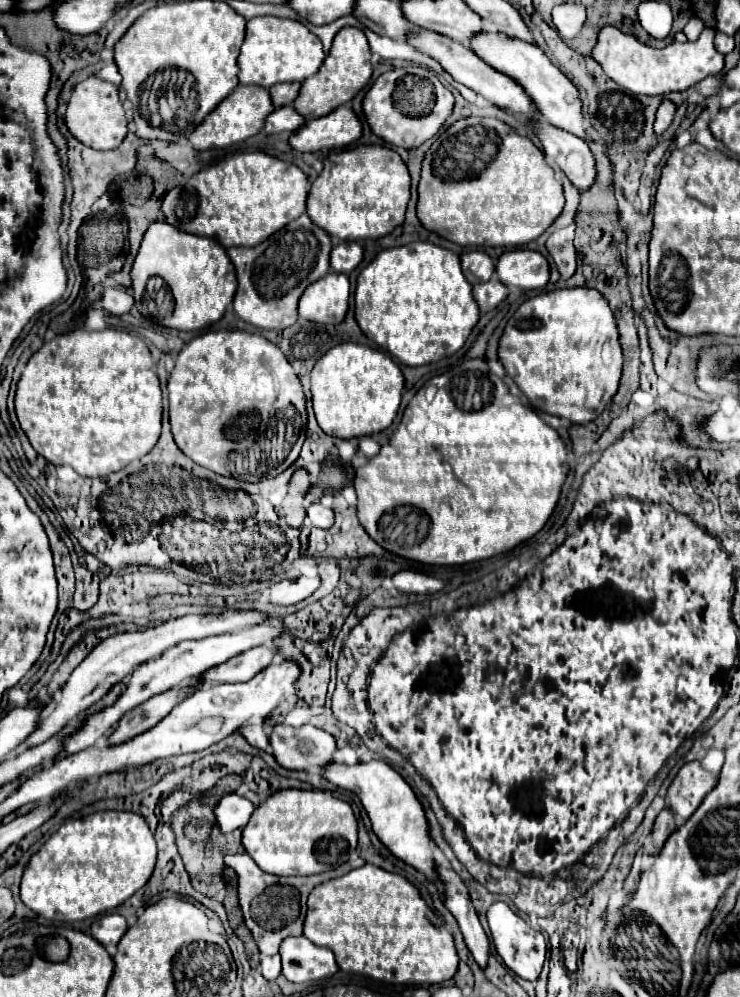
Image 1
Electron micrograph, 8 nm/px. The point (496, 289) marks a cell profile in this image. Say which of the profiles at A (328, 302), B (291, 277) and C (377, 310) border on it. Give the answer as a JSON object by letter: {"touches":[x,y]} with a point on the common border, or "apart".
{"A":"apart","B":"apart","C":{"touches":[476,299]}}

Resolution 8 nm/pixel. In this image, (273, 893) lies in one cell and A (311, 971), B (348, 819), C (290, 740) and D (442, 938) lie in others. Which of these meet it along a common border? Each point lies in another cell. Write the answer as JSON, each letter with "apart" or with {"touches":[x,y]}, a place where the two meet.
{"A":{"touches":[285,938]},"B":{"touches":[316,873]},"C":"apart","D":{"touches":[312,890]}}

